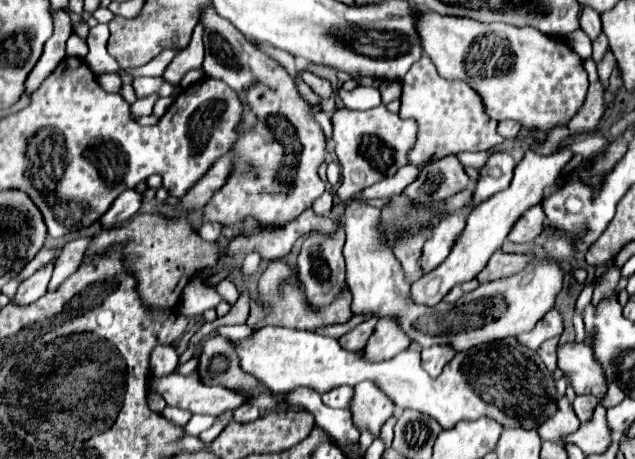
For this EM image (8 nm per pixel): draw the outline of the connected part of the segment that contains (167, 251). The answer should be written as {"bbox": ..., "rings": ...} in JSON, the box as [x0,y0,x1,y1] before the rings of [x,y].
{"bbox":[84,214,218,308],"rings":[[[136,214],[124,224],[100,232],[90,244],[84,262],[112,244],[124,246],[124,264],[132,274],[136,274],[140,296],[150,308],[176,308],[180,294],[190,278],[208,266],[216,266],[218,262],[218,244],[202,240],[186,218]]]}

